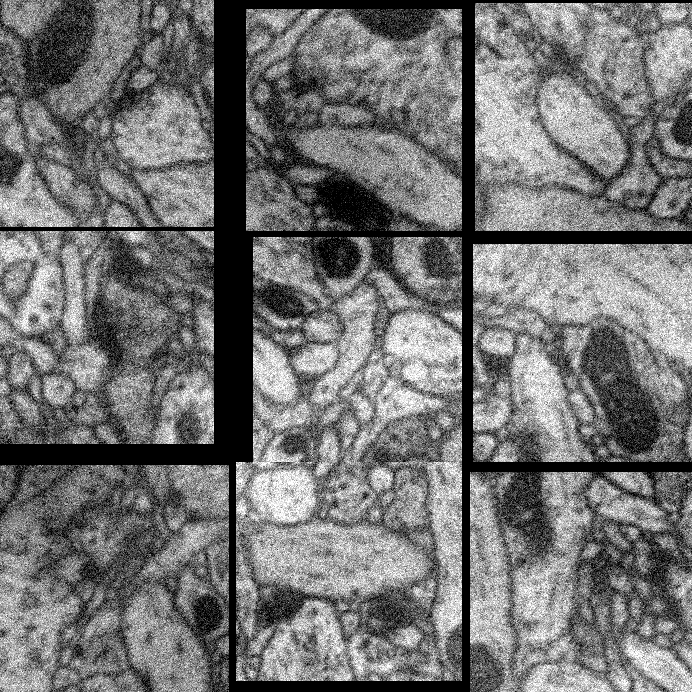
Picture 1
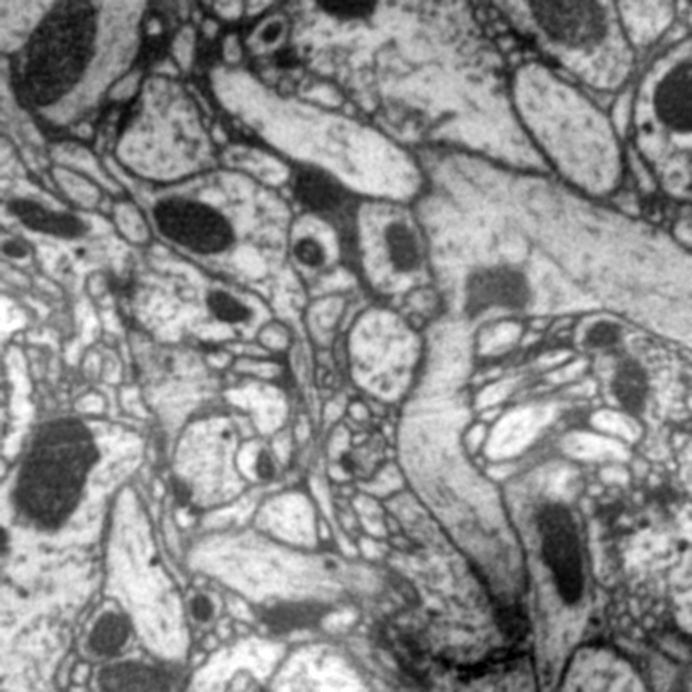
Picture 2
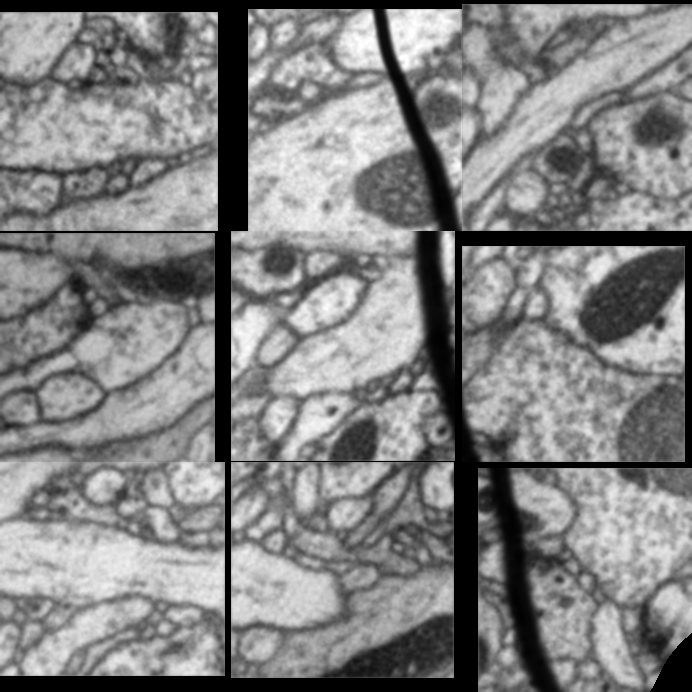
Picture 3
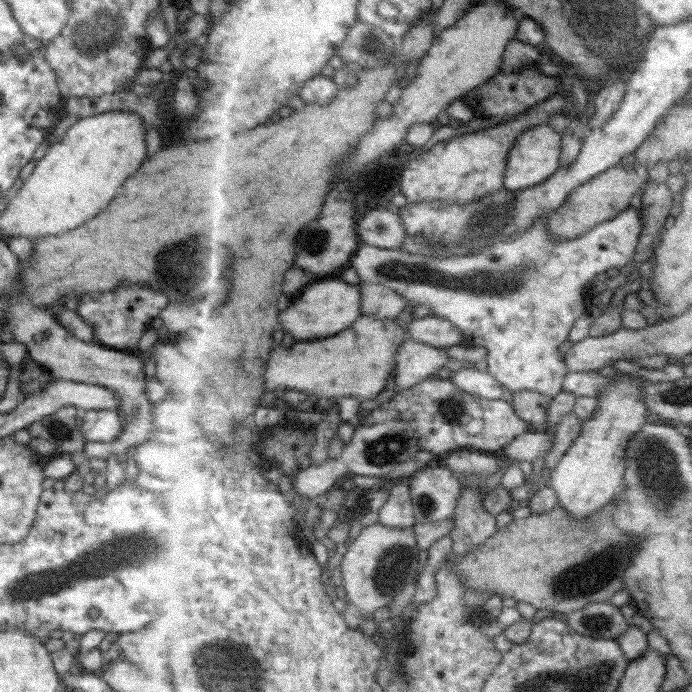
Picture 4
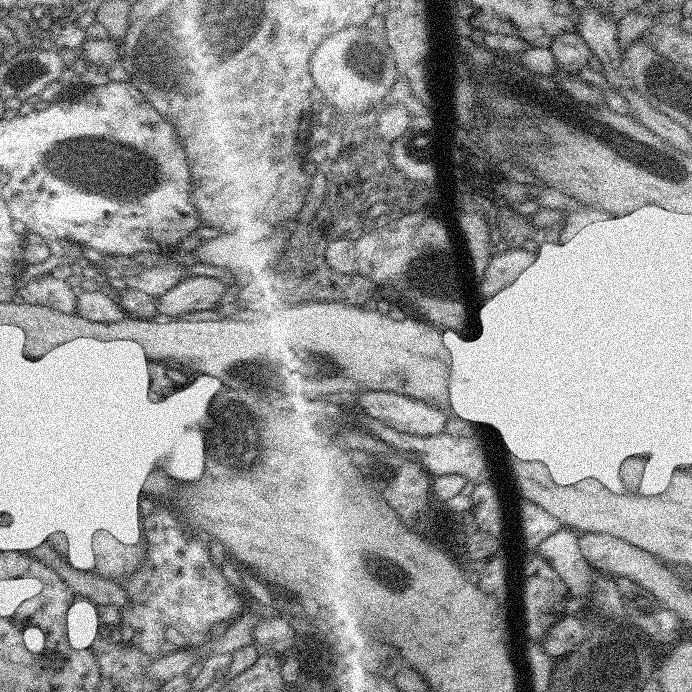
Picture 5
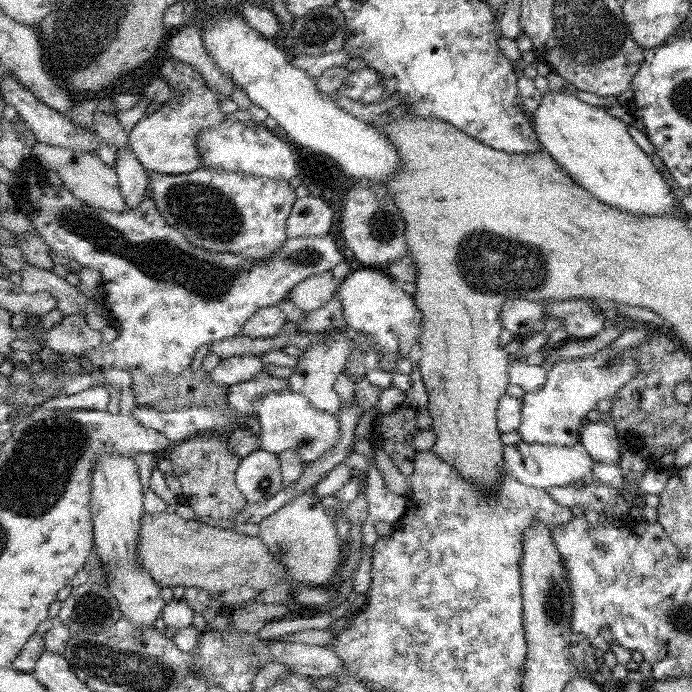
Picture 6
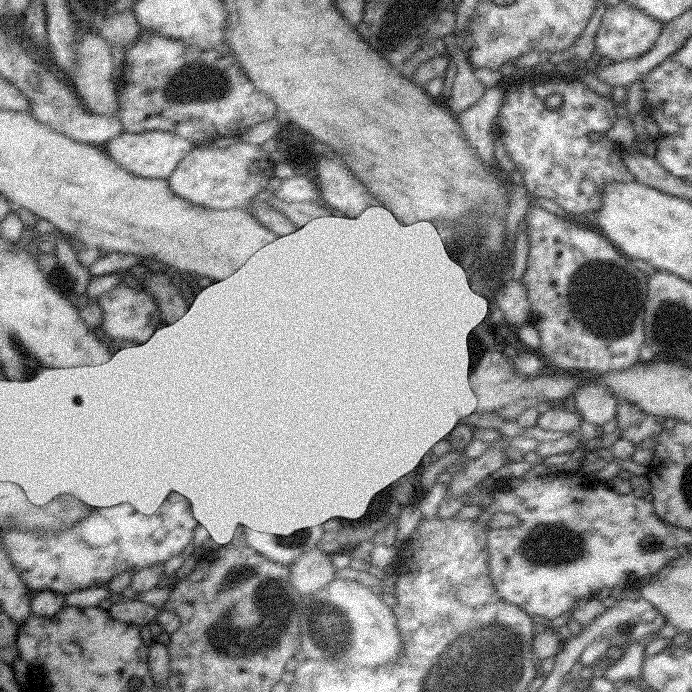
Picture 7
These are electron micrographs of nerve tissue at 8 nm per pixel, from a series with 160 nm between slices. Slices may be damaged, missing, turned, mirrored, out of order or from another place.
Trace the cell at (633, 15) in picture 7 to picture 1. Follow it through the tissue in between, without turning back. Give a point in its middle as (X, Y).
(673, 53)

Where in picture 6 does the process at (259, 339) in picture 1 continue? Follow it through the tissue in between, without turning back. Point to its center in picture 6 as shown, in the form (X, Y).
(287, 423)

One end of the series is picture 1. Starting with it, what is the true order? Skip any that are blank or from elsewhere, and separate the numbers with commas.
1, 2, 6, 4, 3, 5, 7

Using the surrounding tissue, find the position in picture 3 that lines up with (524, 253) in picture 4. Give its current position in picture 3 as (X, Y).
(158, 439)

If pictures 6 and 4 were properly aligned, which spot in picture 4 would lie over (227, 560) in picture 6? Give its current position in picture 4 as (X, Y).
(455, 570)

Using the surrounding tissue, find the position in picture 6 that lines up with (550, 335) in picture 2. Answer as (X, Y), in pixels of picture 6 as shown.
(564, 324)

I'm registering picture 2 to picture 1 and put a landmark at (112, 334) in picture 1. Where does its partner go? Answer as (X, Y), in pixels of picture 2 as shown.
(139, 356)

